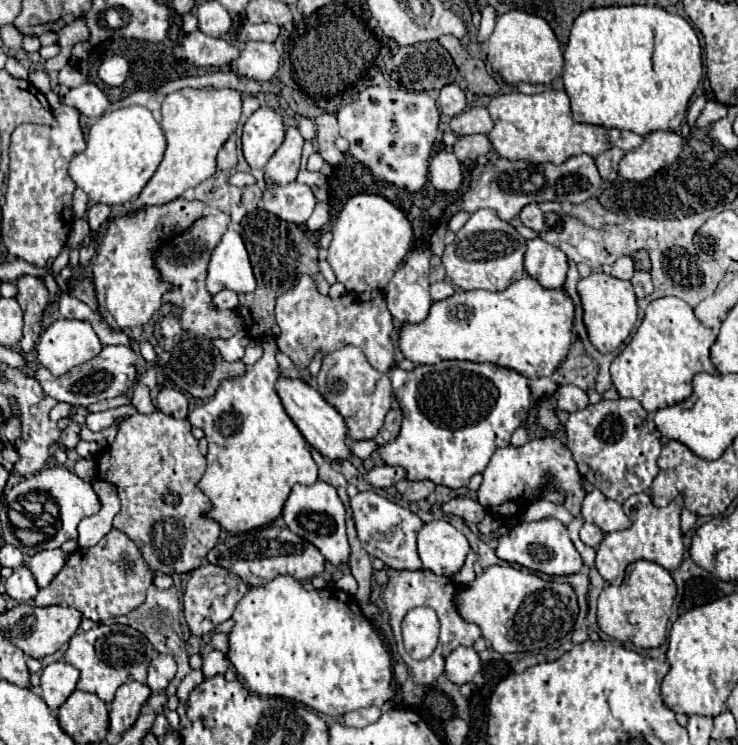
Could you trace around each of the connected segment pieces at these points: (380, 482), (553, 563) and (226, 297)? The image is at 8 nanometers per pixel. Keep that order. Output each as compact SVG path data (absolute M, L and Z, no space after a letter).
M376 466L366 474L366 480L374 488L388 488L388 486L394 486L396 482L400 482L404 478L406 478L404 468L396 468L396 466Z
M544 518L538 522L520 522L516 524L508 534L498 538L496 556L506 562L516 562L528 570L544 572L550 576L562 576L562 574L574 574L582 570L582 558L576 552L566 526L556 518Z
M232 290L218 292L214 296L214 306L220 308L220 310L236 310L238 308L238 294L232 292Z

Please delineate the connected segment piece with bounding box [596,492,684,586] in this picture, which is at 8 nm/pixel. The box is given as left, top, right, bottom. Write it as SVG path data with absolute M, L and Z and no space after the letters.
M646 492L630 496L624 502L624 512L632 520L632 526L628 530L606 534L606 538L600 542L600 548L596 552L596 568L602 574L602 578L614 586L620 586L624 580L626 566L636 560L656 562L670 572L678 570L684 560L684 544L680 530L682 508L684 508L684 496L676 496L666 508L654 506L652 498Z

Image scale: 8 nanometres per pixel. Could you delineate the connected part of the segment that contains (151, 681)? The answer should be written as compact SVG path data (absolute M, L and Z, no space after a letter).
M158 654L148 668L148 680L146 682L154 692L160 692L160 690L166 690L166 686L174 680L174 676L176 676L174 658L168 654Z

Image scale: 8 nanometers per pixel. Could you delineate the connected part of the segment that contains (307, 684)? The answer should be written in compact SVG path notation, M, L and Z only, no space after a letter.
M276 576L264 586L250 588L238 602L232 620L234 626L228 634L226 656L248 690L260 696L290 698L326 716L342 716L358 708L382 706L394 696L390 654L352 594L338 588L306 590L292 576Z

